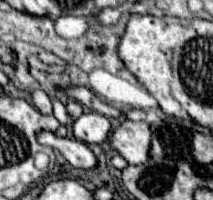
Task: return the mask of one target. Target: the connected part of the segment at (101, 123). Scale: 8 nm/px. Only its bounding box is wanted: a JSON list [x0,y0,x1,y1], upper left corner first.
[74,110,112,144]

